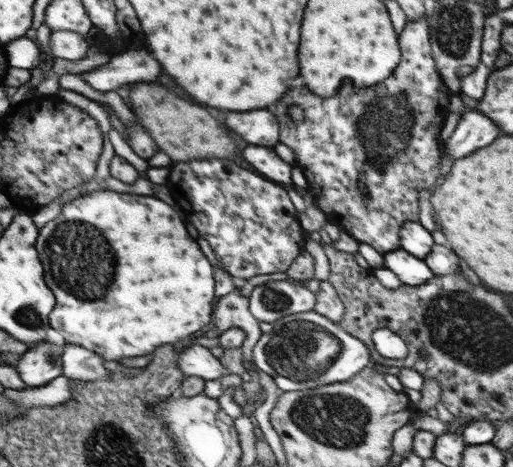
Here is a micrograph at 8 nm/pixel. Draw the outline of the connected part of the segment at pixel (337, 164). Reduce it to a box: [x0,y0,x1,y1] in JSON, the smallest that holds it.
[275,16,449,254]

